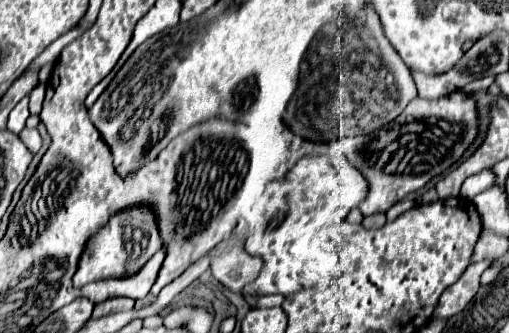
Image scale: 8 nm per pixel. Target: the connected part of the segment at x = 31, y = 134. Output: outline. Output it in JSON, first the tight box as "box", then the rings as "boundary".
{"box":[20,128,42,154],"boundary":[[[24,128],[24,130],[20,132],[20,140],[26,144],[26,148],[28,148],[32,154],[36,154],[36,152],[40,150],[40,146],[42,146],[42,138],[40,138],[40,134],[38,134],[36,128],[34,128],[34,130]]]}

